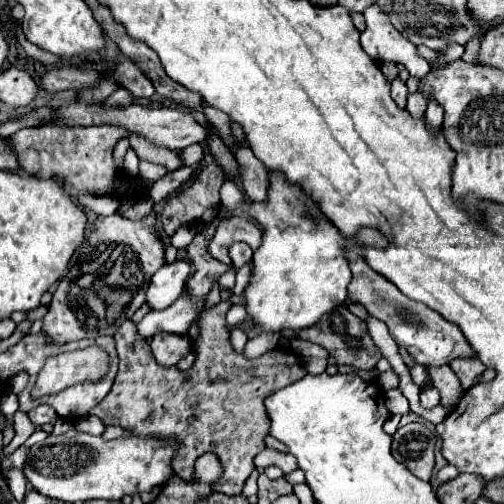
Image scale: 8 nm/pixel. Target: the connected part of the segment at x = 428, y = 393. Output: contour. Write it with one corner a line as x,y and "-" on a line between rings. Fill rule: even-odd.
435,387
421,391
421,405
423,405
425,409
431,409
431,407
439,405
439,401
441,401
441,397
439,397
439,391
437,391

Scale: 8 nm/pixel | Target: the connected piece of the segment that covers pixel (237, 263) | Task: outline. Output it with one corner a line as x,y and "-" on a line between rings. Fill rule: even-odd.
233,243
233,245
229,247
229,257
231,257
231,261
233,261
233,267
235,267
235,269
241,269
243,265
251,263
253,251
251,251
251,247
249,247
247,243

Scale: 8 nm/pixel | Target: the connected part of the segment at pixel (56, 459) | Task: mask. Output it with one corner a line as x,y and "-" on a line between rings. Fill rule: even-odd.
71,425
63,435
49,435
43,443
29,449
23,465
23,475
31,489
37,493
59,499
65,503
89,501
89,499
121,499
123,495
135,495
151,491
155,485
167,483
173,477
171,459
175,453
173,441
157,441
153,437
141,439
129,435
125,439
105,441
93,437

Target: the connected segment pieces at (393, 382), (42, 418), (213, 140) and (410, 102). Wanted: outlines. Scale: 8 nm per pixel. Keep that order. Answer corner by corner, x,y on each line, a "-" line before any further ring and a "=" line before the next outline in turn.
383,371
377,375
377,381
379,385
383,387
383,391
389,391
389,389
397,389
399,387
399,377
395,371
=
39,405
37,409
29,411
29,419
31,419
31,423
55,423
59,417
51,407
=
213,131
209,133
207,143
209,143
209,149
211,149
211,153
215,155
217,163
223,165
227,173
231,173
231,175
239,175
239,169
237,169
237,161
235,161
235,157
227,151
227,147
223,145
223,141
221,141
=
411,93
409,99
407,99
407,111
409,111
409,115
415,117
415,119
421,119
425,115
425,109
427,109
427,101
423,99
423,95

